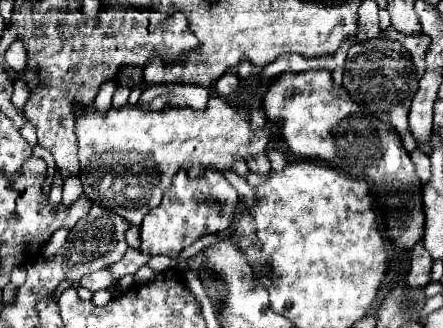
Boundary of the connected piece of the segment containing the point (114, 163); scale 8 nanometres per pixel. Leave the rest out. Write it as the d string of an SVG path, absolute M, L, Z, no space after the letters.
M210 96L204 112L172 104L166 104L160 112L150 112L142 104L128 102L120 108L110 106L108 112L98 112L94 104L74 104L74 118L84 194L134 226L140 226L142 218L160 206L164 190L182 164L187 164L183 168L191 179L202 177L210 168L226 172L232 168L234 156L262 154L276 134L272 128L252 130L250 114L220 96Z

